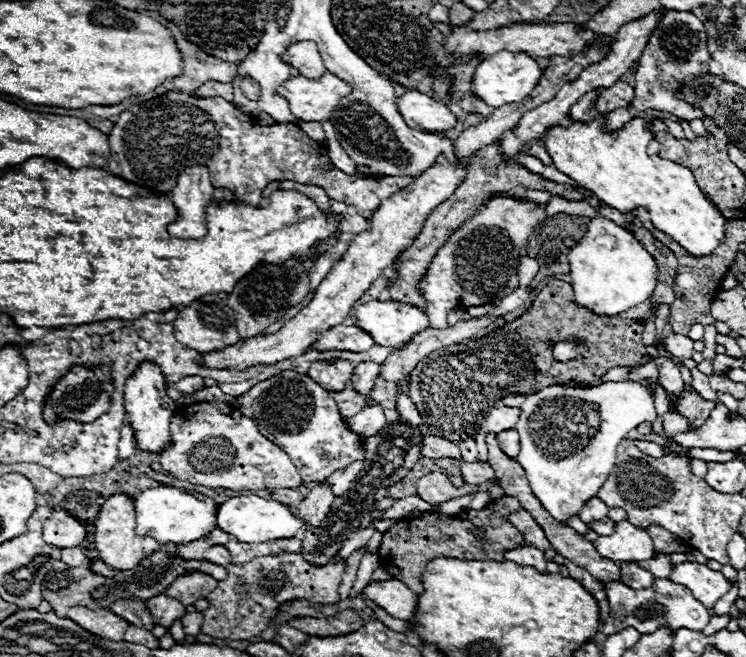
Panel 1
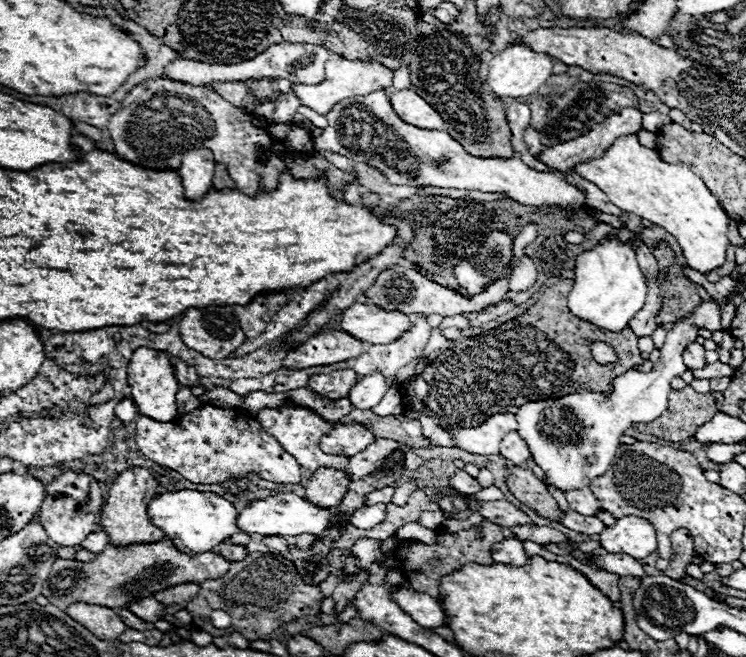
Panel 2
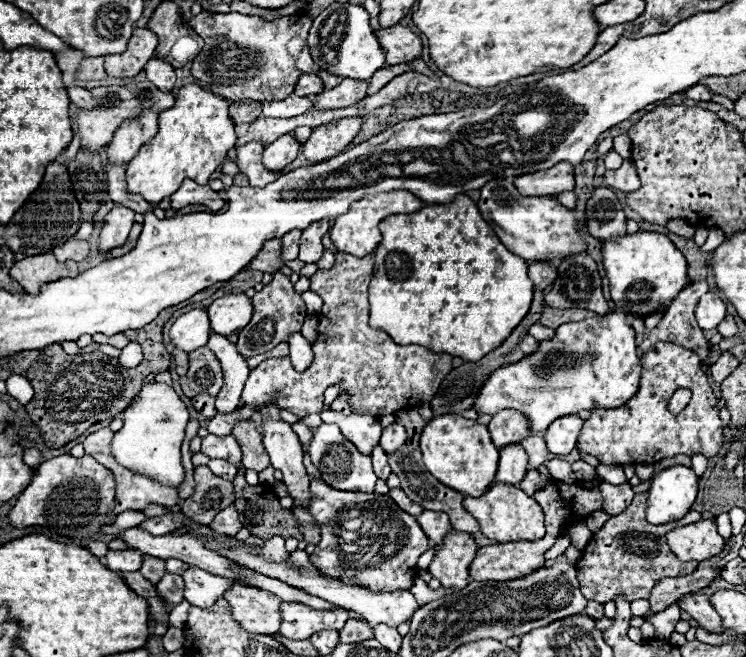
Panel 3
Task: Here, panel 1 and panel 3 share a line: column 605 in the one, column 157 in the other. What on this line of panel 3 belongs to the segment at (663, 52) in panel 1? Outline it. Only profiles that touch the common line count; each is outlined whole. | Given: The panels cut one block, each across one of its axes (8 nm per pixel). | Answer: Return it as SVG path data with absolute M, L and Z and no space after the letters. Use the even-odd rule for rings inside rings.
M144 114L144 118L128 120L116 130L112 142L106 148L106 156L112 164L128 164L130 158L138 154L138 150L156 136L158 130L158 114Z

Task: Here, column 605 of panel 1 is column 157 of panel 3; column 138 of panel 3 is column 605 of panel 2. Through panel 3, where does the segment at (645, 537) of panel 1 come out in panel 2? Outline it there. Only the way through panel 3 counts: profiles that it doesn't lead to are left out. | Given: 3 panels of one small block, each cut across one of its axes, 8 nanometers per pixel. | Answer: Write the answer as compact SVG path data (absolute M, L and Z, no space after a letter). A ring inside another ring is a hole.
M626 516L600 534L600 546L608 554L628 554L642 560L656 550L656 532L644 518Z

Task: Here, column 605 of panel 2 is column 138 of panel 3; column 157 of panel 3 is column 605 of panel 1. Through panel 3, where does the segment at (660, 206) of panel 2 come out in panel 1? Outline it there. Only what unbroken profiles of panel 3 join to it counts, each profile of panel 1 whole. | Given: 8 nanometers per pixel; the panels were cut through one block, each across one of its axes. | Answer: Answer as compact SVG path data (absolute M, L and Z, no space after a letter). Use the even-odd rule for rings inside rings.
M598 116L592 124L548 128L544 146L560 172L590 188L606 206L620 212L644 208L650 222L658 230L670 234L684 250L690 250L696 258L702 254L712 254L724 238L726 218L702 194L700 186L696 186L694 174L686 166L662 160L660 156L650 156L646 152L652 138L648 118L634 118L622 130L604 134L602 116Z

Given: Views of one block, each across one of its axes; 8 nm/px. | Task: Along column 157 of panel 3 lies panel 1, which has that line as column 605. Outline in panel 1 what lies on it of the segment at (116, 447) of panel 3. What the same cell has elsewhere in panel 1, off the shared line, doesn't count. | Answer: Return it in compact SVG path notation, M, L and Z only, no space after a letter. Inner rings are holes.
M622 380L622 382L604 382L594 388L566 388L566 386L548 386L538 394L532 394L520 406L522 414L516 424L520 434L520 454L518 462L526 470L526 478L534 496L546 506L552 518L566 522L570 514L578 514L580 508L596 496L600 486L606 482L614 460L616 446L642 422L654 422L658 418L654 406L654 392L648 380Z

